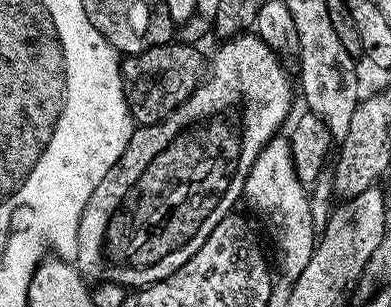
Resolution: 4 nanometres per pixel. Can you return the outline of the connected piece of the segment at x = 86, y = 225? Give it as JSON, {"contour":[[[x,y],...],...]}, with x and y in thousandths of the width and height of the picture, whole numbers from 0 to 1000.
{"contour":[[[652,107],[604,114],[596,127],[570,130],[560,150],[563,156],[545,179],[537,179],[537,202],[527,218],[529,254],[514,267],[509,283],[496,290],[491,313],[463,349],[437,362],[412,401],[350,410],[340,423],[332,459],[322,472],[307,521],[286,541],[281,564],[271,564],[271,577],[261,577],[261,603],[251,603],[251,616],[240,616],[230,655],[220,655],[220,681],[210,694],[199,739],[199,824],[189,847],[194,879],[215,899],[217,912],[253,915],[256,922],[304,922],[325,941],[355,941],[379,932],[381,922],[399,922],[407,909],[419,909],[430,896],[442,896],[458,870],[476,863],[476,850],[486,850],[486,837],[496,837],[496,824],[506,824],[506,811],[517,811],[517,785],[527,785],[527,772],[537,772],[547,733],[558,733],[558,720],[568,720],[568,707],[586,700],[601,678],[593,671],[604,658],[609,664],[616,658],[624,632],[624,593],[660,511],[660,498],[693,453],[708,450],[714,427],[706,423],[724,407],[726,384],[737,371],[742,371],[739,378],[749,371],[749,261],[747,270],[737,261],[737,231],[716,208],[721,202],[719,182],[691,163],[665,130],[662,114]]]}

